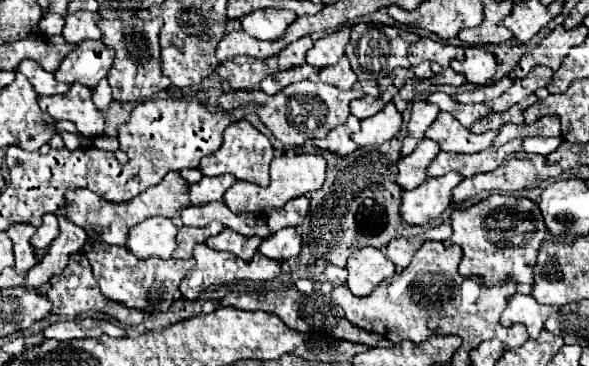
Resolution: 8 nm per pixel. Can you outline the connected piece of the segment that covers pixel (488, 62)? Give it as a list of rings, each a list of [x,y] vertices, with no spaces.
[[[471,46],[471,48],[465,48],[465,62],[453,60],[451,68],[455,72],[463,74],[467,78],[467,82],[485,84],[495,76],[497,60],[491,52],[487,52],[479,46]]]

